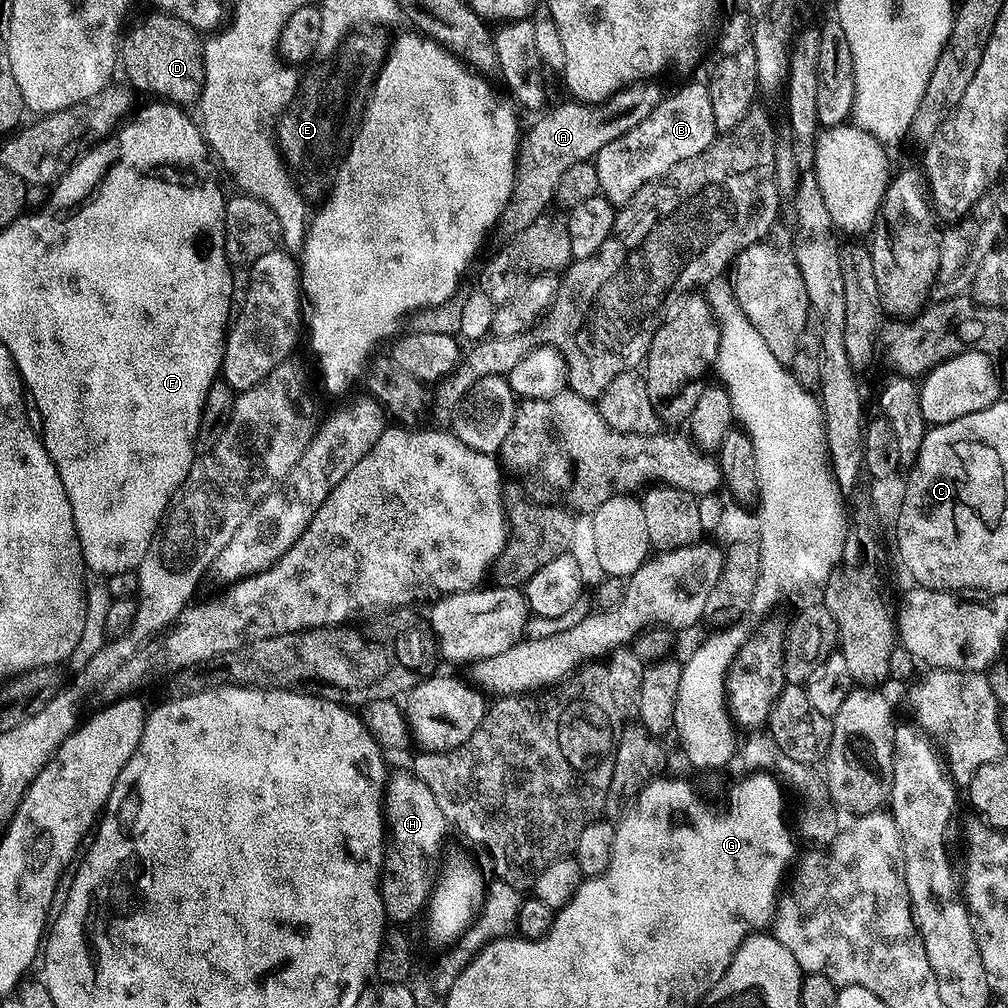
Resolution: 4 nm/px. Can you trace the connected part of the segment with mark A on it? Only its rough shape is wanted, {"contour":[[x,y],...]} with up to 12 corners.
{"contour":[[651,83],[560,104],[523,133],[498,232],[545,215],[574,162],[591,161],[659,103]]}

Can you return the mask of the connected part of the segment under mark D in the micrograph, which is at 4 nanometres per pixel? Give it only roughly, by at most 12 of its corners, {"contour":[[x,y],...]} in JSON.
{"contour":[[157,11],[118,44],[137,93],[195,105],[204,46],[186,22]]}

